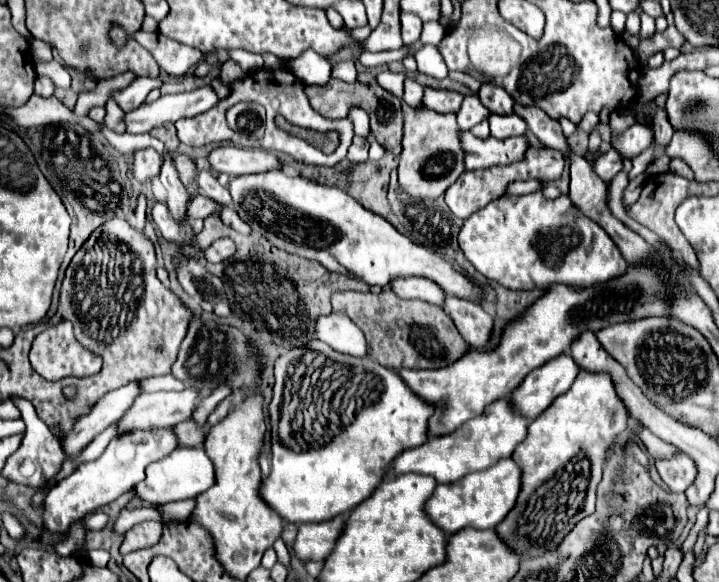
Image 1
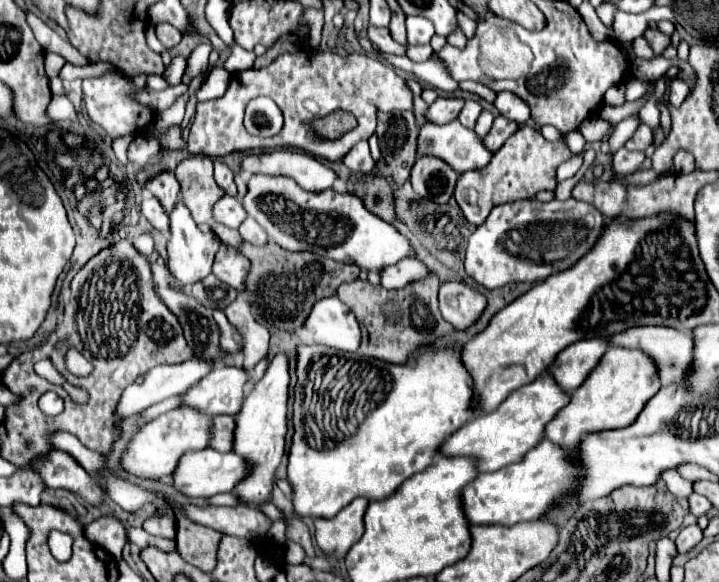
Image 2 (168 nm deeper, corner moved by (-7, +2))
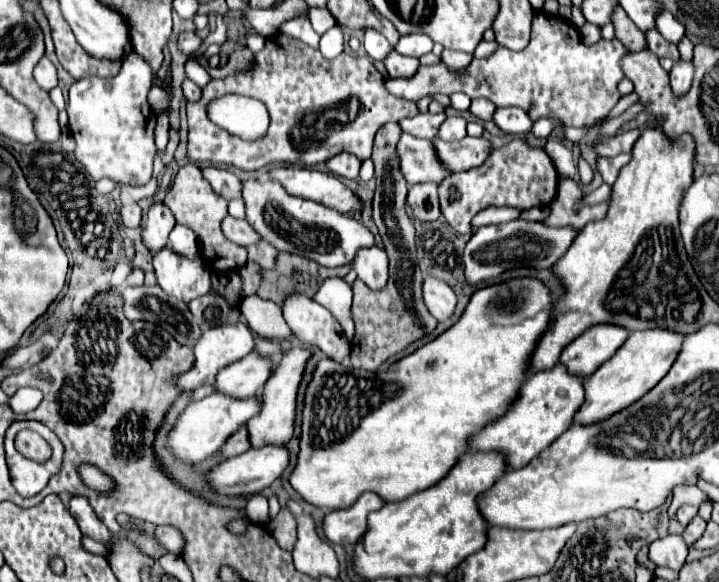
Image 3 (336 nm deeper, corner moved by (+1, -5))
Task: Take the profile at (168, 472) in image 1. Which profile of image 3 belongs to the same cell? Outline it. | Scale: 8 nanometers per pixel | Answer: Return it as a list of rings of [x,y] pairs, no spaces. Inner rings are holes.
[[[265,445],[261,449],[249,449],[243,455],[231,457],[225,463],[215,465],[209,473],[209,483],[211,483],[211,489],[225,493],[225,495],[237,495],[237,493],[253,495],[269,487],[275,479],[279,479],[287,465],[289,465],[287,445]]]

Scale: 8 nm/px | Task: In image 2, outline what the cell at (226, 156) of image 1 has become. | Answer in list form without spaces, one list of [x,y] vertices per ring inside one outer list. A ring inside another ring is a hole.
[[[273,150],[261,154],[247,154],[241,160],[241,170],[247,174],[287,176],[299,182],[305,190],[327,190],[335,180],[335,172],[315,160],[311,154],[299,150]]]

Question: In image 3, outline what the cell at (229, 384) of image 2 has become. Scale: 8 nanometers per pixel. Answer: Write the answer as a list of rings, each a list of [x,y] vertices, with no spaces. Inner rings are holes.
[[[257,351],[249,353],[241,361],[235,361],[219,371],[219,377],[215,381],[217,391],[231,393],[233,397],[251,397],[271,377],[275,369],[275,363],[271,357],[261,357]]]

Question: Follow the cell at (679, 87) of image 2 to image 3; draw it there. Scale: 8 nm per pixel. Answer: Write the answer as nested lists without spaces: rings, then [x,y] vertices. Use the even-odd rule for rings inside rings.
[[[677,61],[671,69],[671,89],[675,93],[687,93],[693,81],[693,63],[691,61]]]

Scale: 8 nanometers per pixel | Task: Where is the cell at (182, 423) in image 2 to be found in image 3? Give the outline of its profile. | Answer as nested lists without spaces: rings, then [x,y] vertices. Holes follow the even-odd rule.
[[[221,391],[191,403],[185,413],[181,413],[175,429],[169,433],[169,447],[175,451],[175,455],[179,459],[183,459],[185,463],[203,463],[205,459],[209,459],[215,451],[219,451],[225,441],[237,433],[237,429],[241,425],[247,425],[247,421],[255,415],[259,415],[263,403],[261,403],[261,395],[255,393],[253,397],[231,397],[225,395]]]

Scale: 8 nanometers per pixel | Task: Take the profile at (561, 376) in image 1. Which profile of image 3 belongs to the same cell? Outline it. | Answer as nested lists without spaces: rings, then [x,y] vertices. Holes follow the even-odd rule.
[[[593,325],[563,349],[559,361],[563,361],[563,365],[569,369],[575,369],[575,373],[583,373],[587,377],[599,365],[603,365],[627,337],[629,331],[621,329],[619,325]]]

